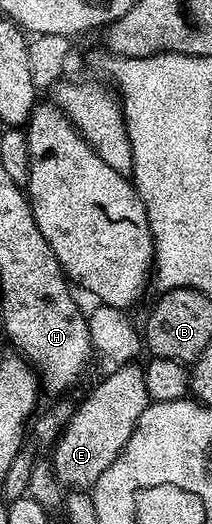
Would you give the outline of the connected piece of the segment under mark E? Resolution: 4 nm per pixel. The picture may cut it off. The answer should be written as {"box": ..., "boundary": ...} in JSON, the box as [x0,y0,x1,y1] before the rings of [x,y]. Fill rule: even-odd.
{"box":[51,364,151,491],"boundary":[[[121,364],[111,371],[93,391],[89,398],[85,398],[77,406],[77,411],[69,418],[69,423],[64,423],[63,429],[58,433],[56,441],[52,443],[51,461],[53,471],[62,487],[69,490],[88,491],[99,480],[99,476],[116,460],[122,450],[129,444],[133,429],[137,426],[139,416],[149,407],[151,401],[145,383],[145,371],[137,364]]]}

